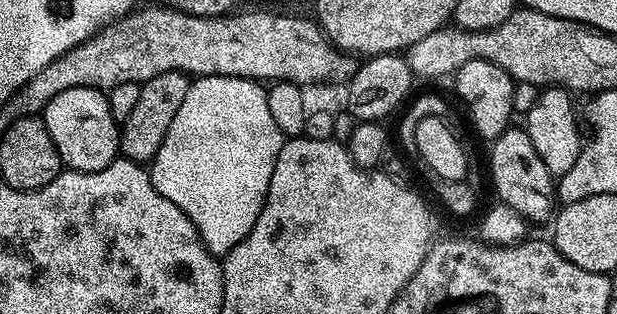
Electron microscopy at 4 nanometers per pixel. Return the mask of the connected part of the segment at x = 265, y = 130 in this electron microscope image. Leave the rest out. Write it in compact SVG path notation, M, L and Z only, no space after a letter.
M201 76L185 94L185 102L181 102L181 110L173 117L173 126L169 126L161 150L157 150L154 160L150 161L151 181L158 192L193 222L211 255L222 258L253 230L267 198L269 178L273 178L273 166L284 139L269 114L262 83L245 80L242 76Z

